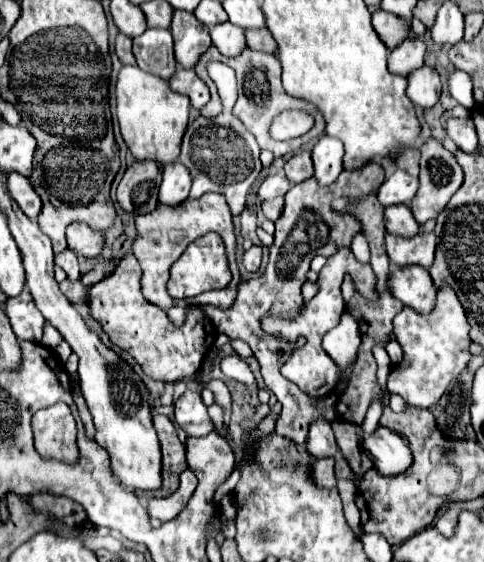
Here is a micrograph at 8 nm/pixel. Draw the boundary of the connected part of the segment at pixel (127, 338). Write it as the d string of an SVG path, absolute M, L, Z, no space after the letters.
M126 254L110 276L89 286L87 306L109 340L129 352L147 376L161 382L195 376L217 338L215 326L201 312L189 312L187 322L177 328L161 308L147 302L141 294L141 268L133 254Z

